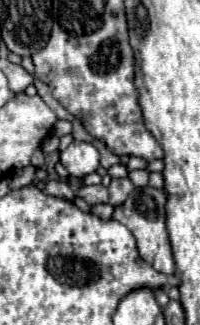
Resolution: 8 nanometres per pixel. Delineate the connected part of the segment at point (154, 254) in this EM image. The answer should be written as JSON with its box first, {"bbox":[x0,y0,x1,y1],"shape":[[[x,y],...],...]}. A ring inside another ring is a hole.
{"bbox":[113,187,175,275],"shape":[[[143,187],[143,189],[135,189],[127,201],[119,207],[115,207],[113,219],[123,223],[135,237],[137,241],[137,249],[143,261],[151,263],[155,271],[165,273],[165,275],[173,275],[175,273],[175,261],[171,255],[171,245],[169,245],[169,235],[165,229],[165,201],[167,195],[161,189],[153,189],[153,187]]]}

